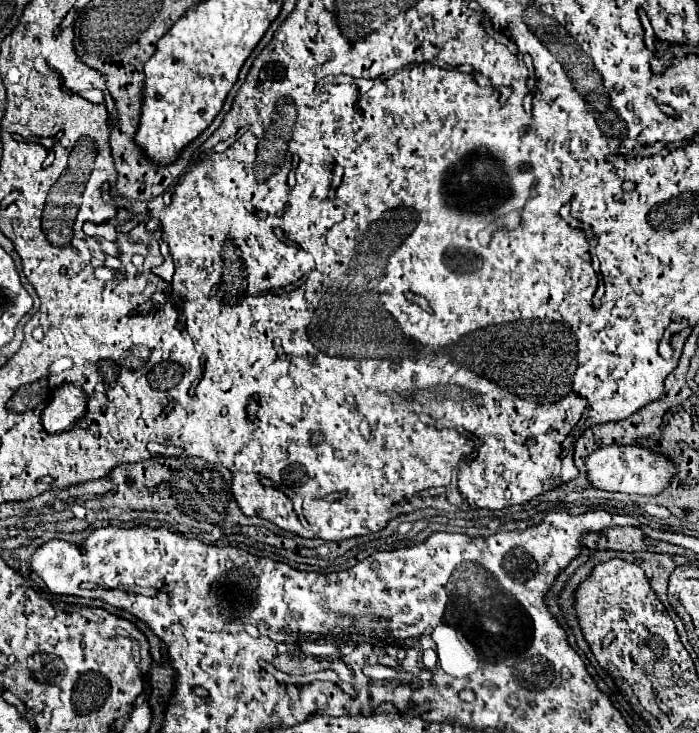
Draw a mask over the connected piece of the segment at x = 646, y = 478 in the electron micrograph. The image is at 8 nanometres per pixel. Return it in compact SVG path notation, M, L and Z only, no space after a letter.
M612 444L606 448L598 448L592 456L586 458L586 478L590 486L598 490L610 492L626 492L626 494L640 494L640 496L656 496L664 492L672 478L678 474L674 462L664 454L656 454L650 448L636 446L636 444Z

